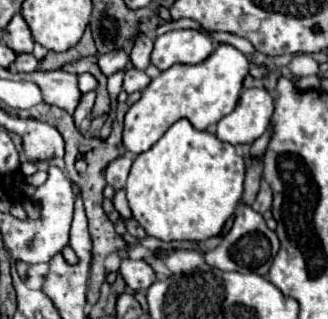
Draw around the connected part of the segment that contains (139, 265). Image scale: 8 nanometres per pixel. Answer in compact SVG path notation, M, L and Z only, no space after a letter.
M124 257L122 267L120 267L120 275L124 277L126 285L130 289L134 289L134 291L144 291L156 281L154 269L142 259L140 261L132 261L132 259Z

